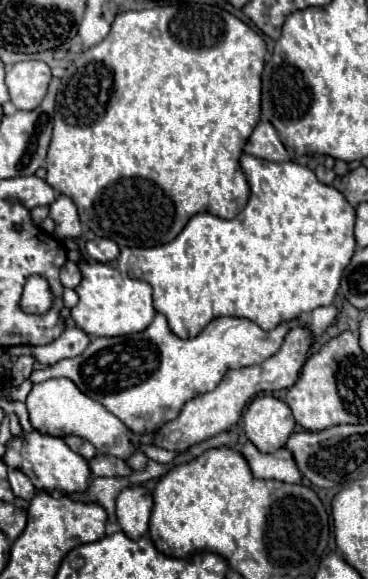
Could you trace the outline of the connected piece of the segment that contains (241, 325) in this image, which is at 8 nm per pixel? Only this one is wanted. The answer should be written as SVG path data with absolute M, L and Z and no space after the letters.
M156 314L152 324L146 330L130 334L130 336L94 338L80 356L70 358L70 360L60 360L58 364L48 366L44 370L34 370L28 380L32 380L32 384L36 384L36 382L44 382L48 378L70 378L86 396L100 402L108 412L112 412L136 436L144 434L144 432L152 434L162 424L174 420L178 416L180 408L184 406L184 402L188 402L190 398L194 398L198 394L212 392L220 384L226 370L256 366L256 364L262 364L272 354L276 354L284 336L288 334L288 330L292 330L296 326L304 326L304 320L292 318L288 322L280 322L274 330L266 332L248 318L222 316L222 318L214 318L196 338L182 340L168 328L166 316Z

